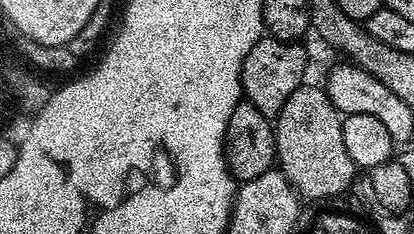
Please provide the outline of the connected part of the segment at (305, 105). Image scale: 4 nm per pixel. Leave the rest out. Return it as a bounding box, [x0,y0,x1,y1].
[273,82,357,200]

